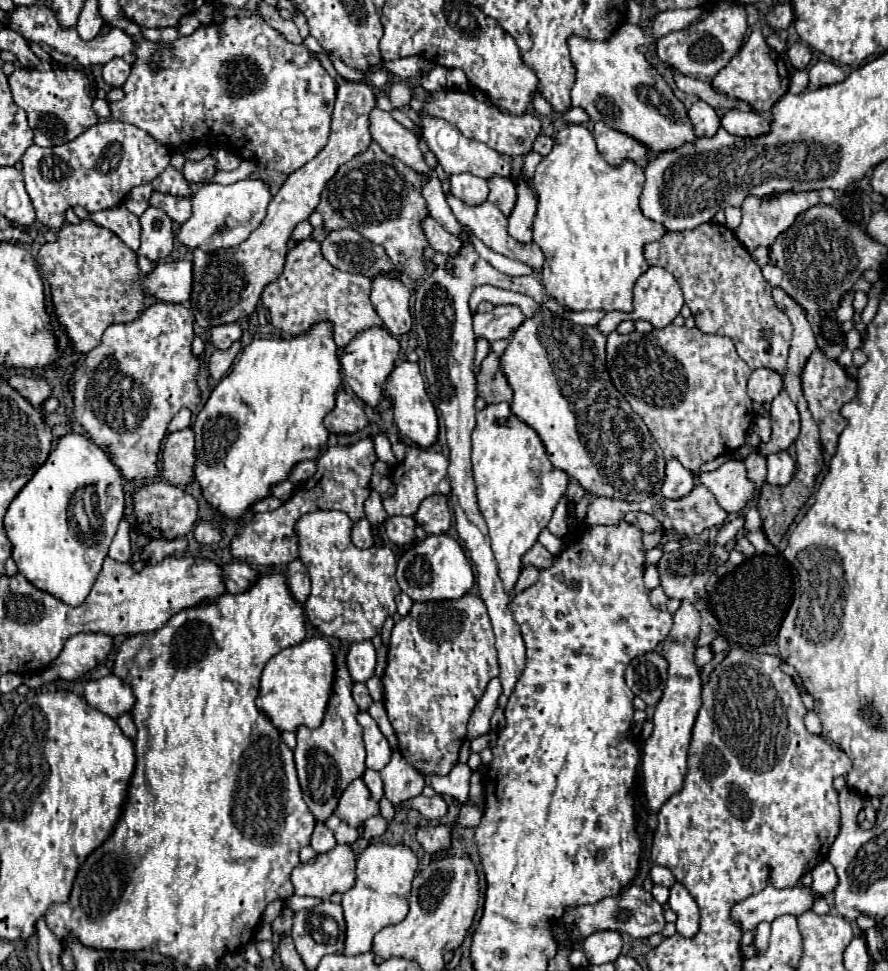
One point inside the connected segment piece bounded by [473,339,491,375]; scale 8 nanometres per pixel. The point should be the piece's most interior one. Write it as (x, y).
(483, 348)

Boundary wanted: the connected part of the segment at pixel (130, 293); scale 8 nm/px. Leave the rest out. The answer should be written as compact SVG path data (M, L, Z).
M83 221L81 225L65 223L59 231L59 237L55 243L45 243L39 249L39 267L41 275L51 285L51 299L55 307L55 315L67 333L71 347L75 353L85 355L91 349L95 349L103 337L103 331L113 323L131 323L141 317L145 311L145 289L141 281L141 271L137 265L137 255L123 245L123 241L113 235L105 227L97 227L91 221Z

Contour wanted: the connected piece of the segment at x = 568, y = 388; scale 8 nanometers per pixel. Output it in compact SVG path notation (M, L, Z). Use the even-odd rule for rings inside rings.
M543 307L535 317L525 319L523 325L515 329L499 359L503 375L513 391L511 411L537 431L545 443L551 463L597 497L639 503L661 493L661 483L665 479L665 457L641 417L611 383L605 367L605 343L607 335L599 333L597 327L569 323L565 317L553 315Z

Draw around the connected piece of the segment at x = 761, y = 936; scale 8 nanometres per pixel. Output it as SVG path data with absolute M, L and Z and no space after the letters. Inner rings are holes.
M761 922L755 927L755 949L757 953L764 953L768 947L769 937L771 933L771 924L769 922Z

